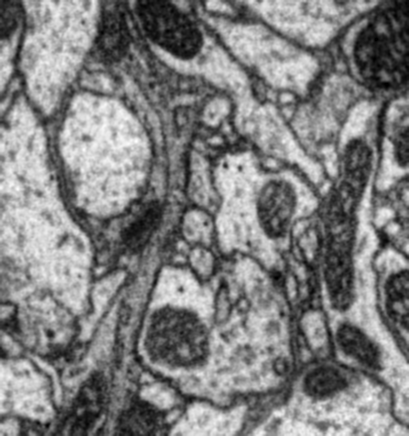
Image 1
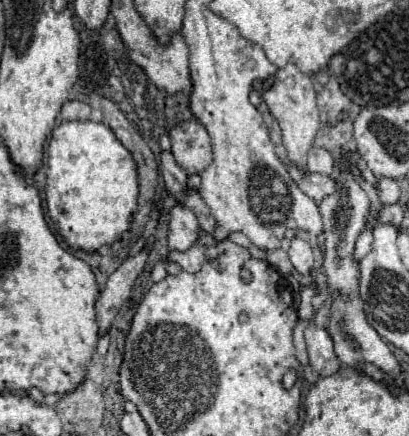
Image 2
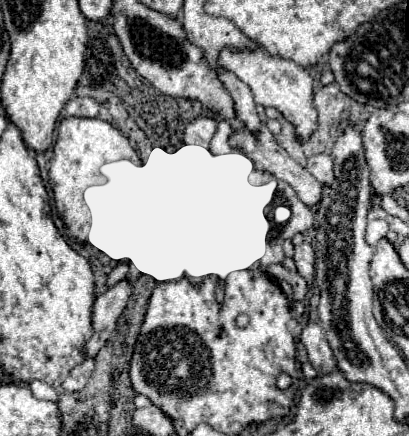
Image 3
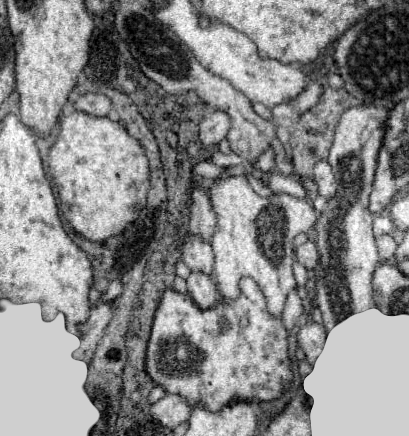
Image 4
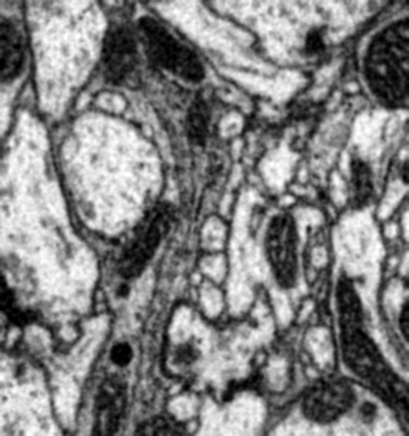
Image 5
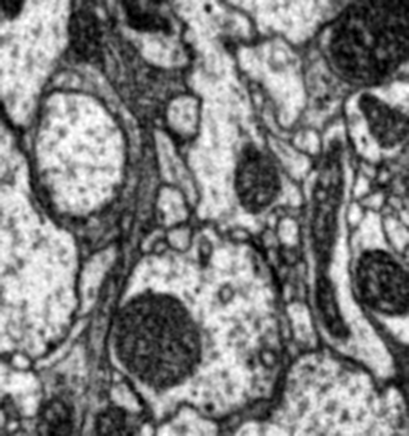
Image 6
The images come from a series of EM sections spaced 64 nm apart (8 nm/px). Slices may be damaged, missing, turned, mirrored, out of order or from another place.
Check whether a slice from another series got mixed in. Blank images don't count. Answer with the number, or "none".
none

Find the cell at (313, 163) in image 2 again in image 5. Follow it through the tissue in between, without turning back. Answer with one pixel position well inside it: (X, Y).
(338, 189)

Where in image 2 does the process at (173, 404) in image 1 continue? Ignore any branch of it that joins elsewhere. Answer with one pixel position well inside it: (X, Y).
(133, 424)

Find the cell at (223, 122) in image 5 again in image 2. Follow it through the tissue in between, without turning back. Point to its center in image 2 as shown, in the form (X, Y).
(191, 145)

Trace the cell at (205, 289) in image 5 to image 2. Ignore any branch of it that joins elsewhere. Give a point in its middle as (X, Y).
(192, 261)

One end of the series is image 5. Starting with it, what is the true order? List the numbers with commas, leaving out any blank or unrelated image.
5, 4, 1, 3, 6, 2

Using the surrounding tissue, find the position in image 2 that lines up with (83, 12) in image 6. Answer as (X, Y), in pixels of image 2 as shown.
(93, 41)

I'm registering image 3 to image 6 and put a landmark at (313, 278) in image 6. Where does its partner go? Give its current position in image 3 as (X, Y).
(329, 301)

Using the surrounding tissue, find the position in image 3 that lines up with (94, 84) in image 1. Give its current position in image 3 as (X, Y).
(85, 108)

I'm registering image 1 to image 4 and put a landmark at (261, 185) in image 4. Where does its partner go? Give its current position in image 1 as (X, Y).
(267, 168)

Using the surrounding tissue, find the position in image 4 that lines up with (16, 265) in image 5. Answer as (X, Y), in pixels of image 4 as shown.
(7, 266)

